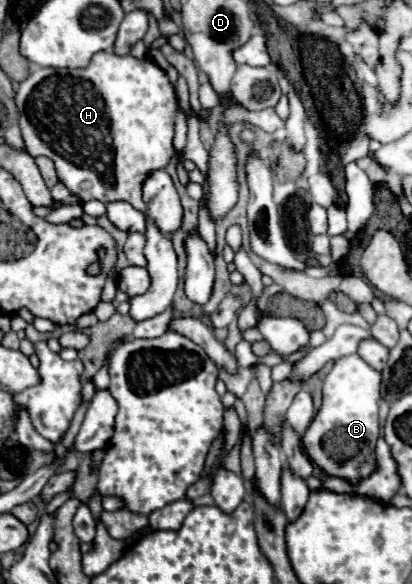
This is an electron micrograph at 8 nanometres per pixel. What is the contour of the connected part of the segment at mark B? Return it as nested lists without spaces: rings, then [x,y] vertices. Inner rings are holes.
[[[360,355],[340,357],[324,379],[324,399],[314,421],[302,435],[302,447],[308,459],[326,475],[358,483],[376,471],[376,441],[380,435],[378,401],[380,371],[372,369]]]

